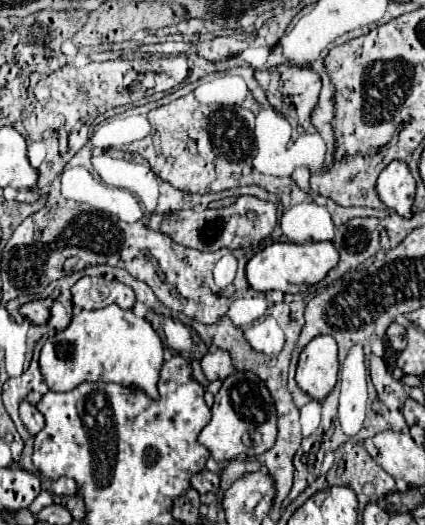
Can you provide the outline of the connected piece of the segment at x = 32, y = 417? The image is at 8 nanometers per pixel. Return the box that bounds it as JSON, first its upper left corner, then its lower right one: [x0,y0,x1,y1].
[19,401,45,435]

